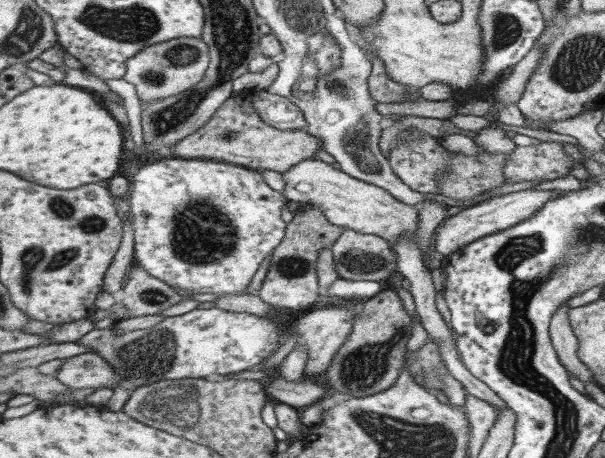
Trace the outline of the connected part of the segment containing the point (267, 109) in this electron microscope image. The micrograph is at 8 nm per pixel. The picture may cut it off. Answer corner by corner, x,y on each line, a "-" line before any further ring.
266,89
254,92
254,104
264,118
264,122
278,129
289,130
305,127
308,120
304,116
304,111
300,106
292,103
288,97
274,95

